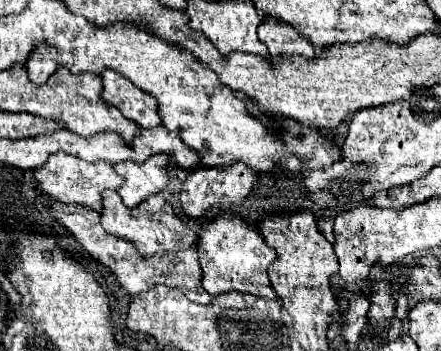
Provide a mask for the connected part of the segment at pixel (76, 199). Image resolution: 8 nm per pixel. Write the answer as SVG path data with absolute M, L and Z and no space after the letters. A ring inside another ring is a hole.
M57 151L51 155L51 159L33 171L39 187L49 193L53 199L59 199L61 203L79 203L85 207L91 207L93 211L101 211L101 191L105 189L119 189L123 185L123 177L119 177L111 163L87 163L81 159L75 159L63 151Z

